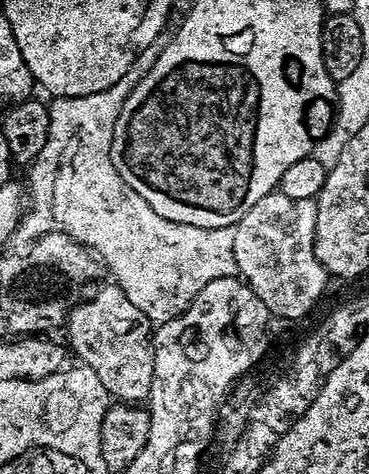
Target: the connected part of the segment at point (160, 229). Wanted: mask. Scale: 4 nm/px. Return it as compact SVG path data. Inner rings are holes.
M168 31L161 32L151 46L139 50L135 62L115 86L95 94L59 96L49 104L47 146L28 165L27 211L19 225L26 241L48 232L65 232L96 253L104 267L106 264L113 271L112 279L153 326L171 322L171 318L187 311L207 282L238 275L233 228L187 226L155 214L123 182L113 165L111 142L119 110L131 90L155 66L169 37Z

